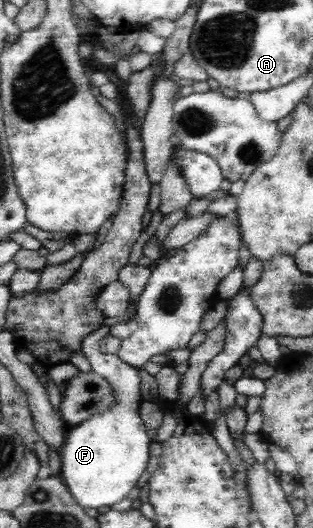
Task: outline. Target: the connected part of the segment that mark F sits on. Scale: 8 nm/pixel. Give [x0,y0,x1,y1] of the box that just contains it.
[59,325,152,510]

